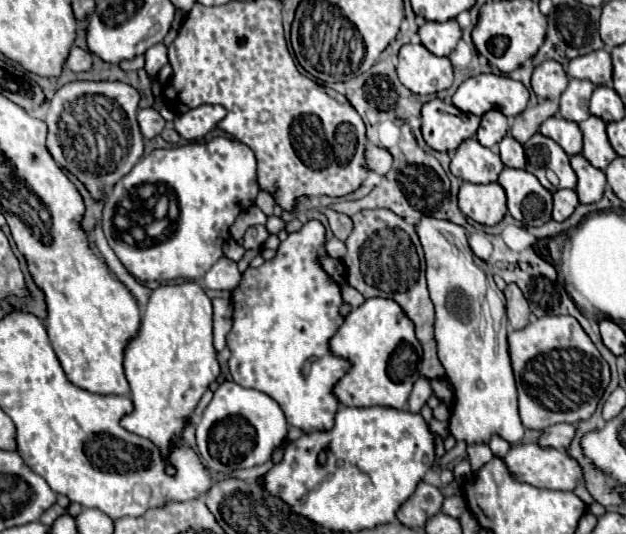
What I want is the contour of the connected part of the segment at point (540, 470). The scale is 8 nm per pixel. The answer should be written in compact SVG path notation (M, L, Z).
M537 443L511 447L503 461L517 481L533 487L571 491L579 485L579 465L565 453L543 449Z

